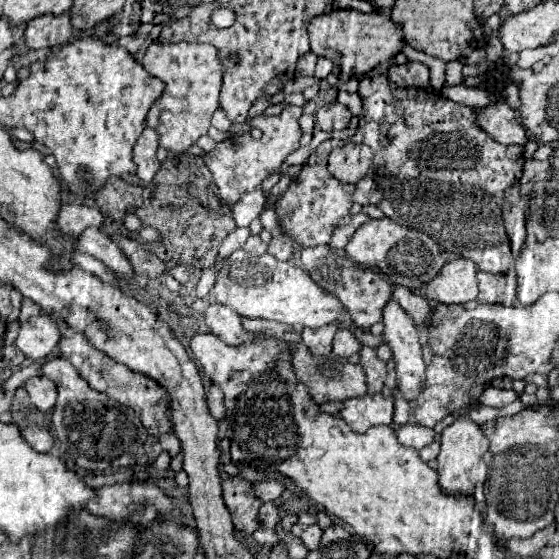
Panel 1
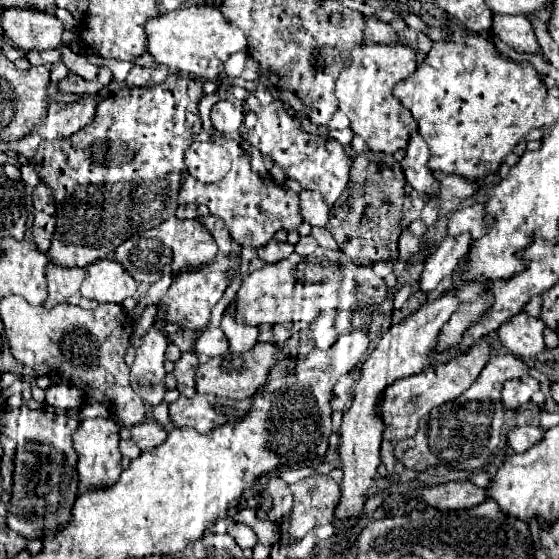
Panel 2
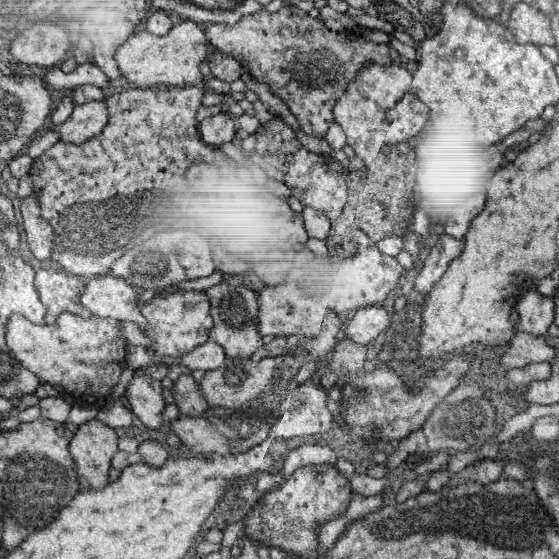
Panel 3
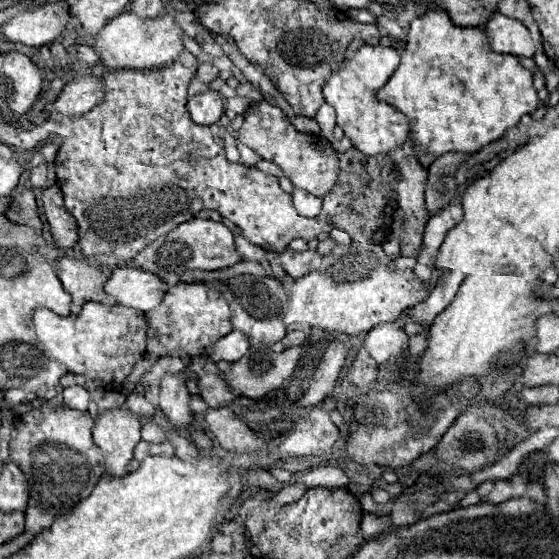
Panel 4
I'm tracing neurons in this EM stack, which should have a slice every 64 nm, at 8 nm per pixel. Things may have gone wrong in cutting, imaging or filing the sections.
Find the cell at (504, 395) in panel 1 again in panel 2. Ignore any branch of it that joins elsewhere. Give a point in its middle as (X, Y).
(60, 396)

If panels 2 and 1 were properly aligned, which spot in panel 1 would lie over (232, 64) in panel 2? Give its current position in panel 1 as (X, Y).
(326, 64)

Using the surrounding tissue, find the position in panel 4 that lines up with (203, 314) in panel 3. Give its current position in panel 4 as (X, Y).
(226, 304)

